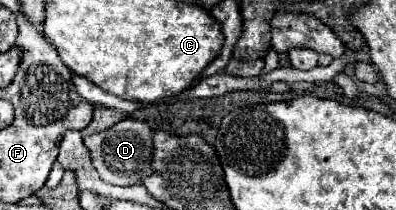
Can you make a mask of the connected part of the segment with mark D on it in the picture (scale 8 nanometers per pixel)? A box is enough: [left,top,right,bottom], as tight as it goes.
[83,117,153,187]

